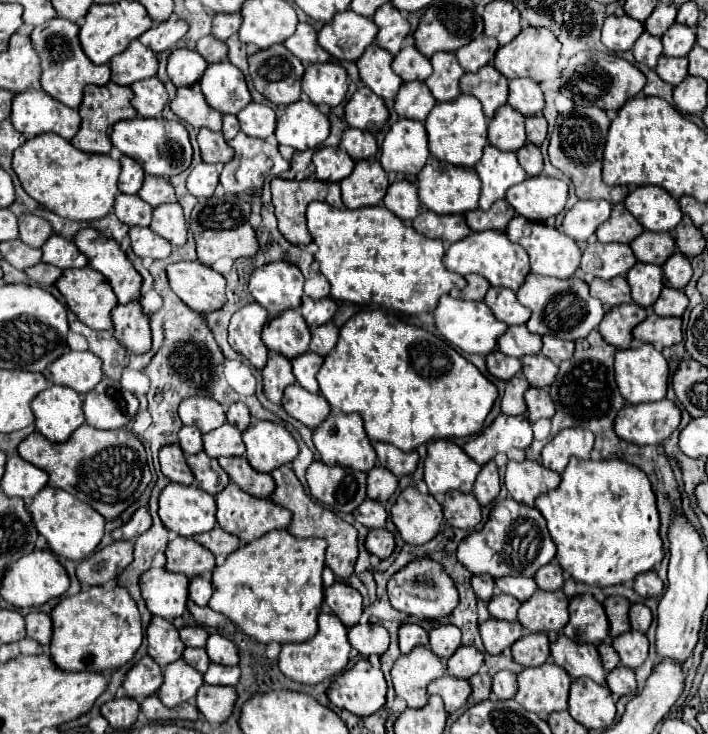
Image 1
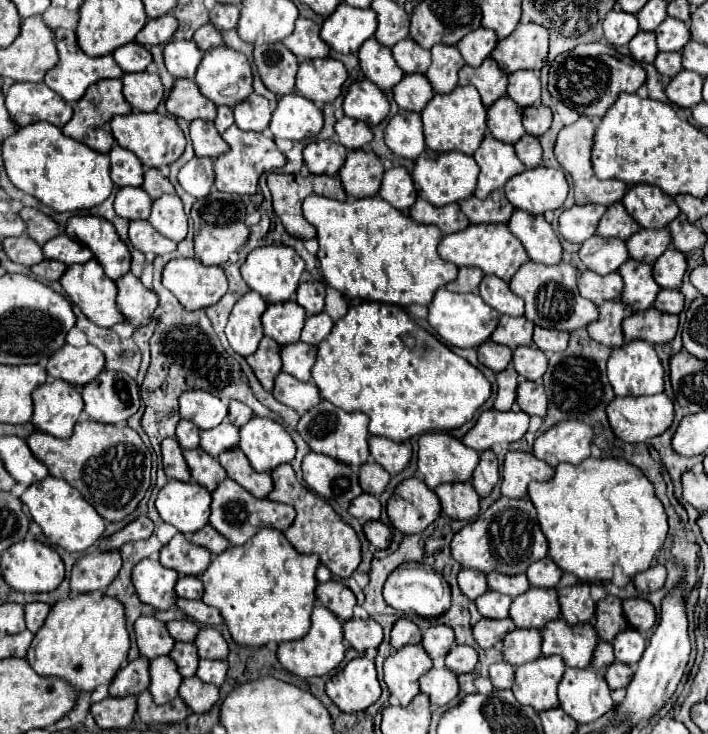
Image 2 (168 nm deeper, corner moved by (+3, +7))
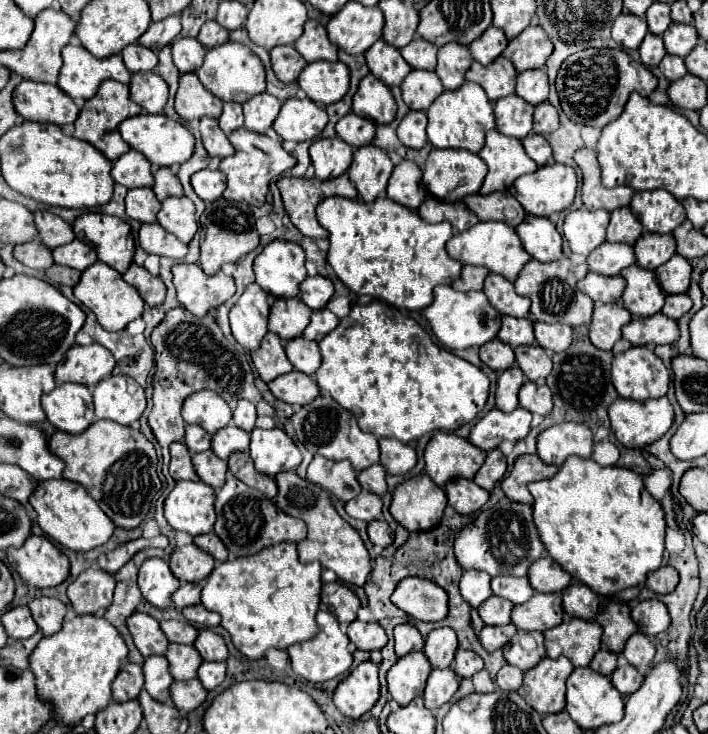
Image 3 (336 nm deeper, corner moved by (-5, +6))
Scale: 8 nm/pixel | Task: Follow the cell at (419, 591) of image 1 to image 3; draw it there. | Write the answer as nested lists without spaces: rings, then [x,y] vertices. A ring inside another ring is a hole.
[[[415,576],[397,584],[391,602],[415,620],[423,622],[439,622],[449,612],[447,592],[443,592],[443,588],[439,588],[435,582]]]

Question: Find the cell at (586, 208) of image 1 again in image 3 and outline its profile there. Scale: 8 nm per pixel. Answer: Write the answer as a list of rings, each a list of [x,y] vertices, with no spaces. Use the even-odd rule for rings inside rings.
[[[575,210],[569,212],[563,222],[563,234],[573,254],[587,256],[595,246],[605,242],[605,228],[609,224],[609,212],[605,210]]]

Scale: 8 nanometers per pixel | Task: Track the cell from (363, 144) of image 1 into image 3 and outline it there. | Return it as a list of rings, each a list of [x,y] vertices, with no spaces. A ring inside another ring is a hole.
[[[349,112],[345,114],[337,126],[337,136],[341,140],[345,140],[349,146],[353,148],[359,148],[359,146],[365,146],[365,144],[371,144],[371,140],[375,138],[375,124],[367,118],[361,118],[357,116],[355,112]]]

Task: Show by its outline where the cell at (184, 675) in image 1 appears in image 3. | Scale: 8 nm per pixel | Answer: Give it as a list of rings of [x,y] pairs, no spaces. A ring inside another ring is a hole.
[[[149,656],[143,664],[143,676],[145,676],[145,690],[159,702],[171,702],[169,698],[169,686],[173,682],[173,676],[169,674],[167,660],[163,656]]]

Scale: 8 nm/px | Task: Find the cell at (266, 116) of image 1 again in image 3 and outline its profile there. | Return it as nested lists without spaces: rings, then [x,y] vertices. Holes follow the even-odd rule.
[[[267,92],[249,98],[249,100],[243,104],[245,128],[251,130],[251,132],[263,134],[267,128],[271,128],[273,120],[275,120],[277,114],[279,114],[279,108],[281,108],[281,102],[279,102],[275,96],[267,94]]]

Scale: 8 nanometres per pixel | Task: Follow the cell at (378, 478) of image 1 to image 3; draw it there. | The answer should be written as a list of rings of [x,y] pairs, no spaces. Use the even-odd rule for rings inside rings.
[[[373,464],[373,466],[365,468],[365,470],[361,470],[359,476],[357,476],[357,480],[359,480],[359,484],[361,484],[365,490],[369,490],[369,492],[373,492],[373,494],[377,494],[377,496],[383,496],[383,494],[387,492],[385,474],[387,474],[387,472],[385,472],[385,468],[383,468],[381,464]]]

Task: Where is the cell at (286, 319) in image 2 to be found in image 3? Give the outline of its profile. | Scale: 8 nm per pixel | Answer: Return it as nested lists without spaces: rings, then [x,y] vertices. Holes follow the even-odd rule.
[[[277,298],[269,314],[269,330],[275,332],[281,340],[291,340],[303,334],[309,324],[311,310],[303,304],[301,298]]]

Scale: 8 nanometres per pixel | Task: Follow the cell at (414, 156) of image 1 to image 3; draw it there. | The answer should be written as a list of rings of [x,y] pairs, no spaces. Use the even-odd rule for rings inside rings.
[[[409,110],[407,116],[401,120],[399,128],[397,128],[397,136],[399,140],[409,146],[409,148],[423,148],[425,142],[427,142],[427,134],[425,134],[425,128],[427,128],[427,116],[425,112],[417,112],[417,110]]]

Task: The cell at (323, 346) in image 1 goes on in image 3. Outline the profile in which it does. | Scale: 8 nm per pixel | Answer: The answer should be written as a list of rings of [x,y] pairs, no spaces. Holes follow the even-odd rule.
[[[327,308],[317,310],[317,312],[313,312],[313,316],[311,316],[311,322],[309,322],[309,326],[305,328],[303,338],[319,342],[319,340],[321,340],[327,332],[331,332],[337,324],[339,324],[339,318],[337,318],[331,310],[327,310]]]

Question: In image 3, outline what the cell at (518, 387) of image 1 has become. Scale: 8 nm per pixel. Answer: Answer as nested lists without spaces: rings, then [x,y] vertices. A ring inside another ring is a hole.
[[[511,366],[497,378],[497,390],[495,390],[495,402],[497,408],[503,412],[513,412],[519,404],[517,392],[523,384],[523,372],[519,366]]]

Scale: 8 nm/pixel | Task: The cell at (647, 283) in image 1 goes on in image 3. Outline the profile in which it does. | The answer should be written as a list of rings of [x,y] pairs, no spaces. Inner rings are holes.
[[[631,264],[623,268],[621,276],[625,278],[623,306],[631,312],[631,316],[647,318],[661,312],[667,294],[663,292],[661,284],[655,280],[655,274],[651,270]]]

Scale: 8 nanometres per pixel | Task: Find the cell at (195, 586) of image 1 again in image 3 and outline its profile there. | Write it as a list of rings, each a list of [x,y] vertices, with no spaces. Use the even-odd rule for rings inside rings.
[[[183,582],[181,588],[171,596],[175,608],[183,610],[187,606],[195,606],[201,602],[201,586],[199,584],[191,584],[191,582]]]

